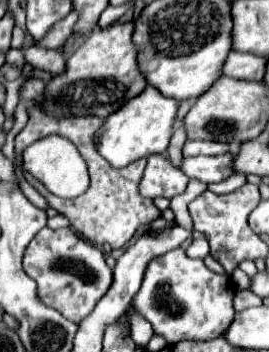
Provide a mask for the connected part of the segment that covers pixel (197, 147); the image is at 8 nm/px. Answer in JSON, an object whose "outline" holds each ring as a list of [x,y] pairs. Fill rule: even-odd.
{"outline":[[[187,141],[183,147],[183,155],[223,155],[229,151],[227,143],[217,141]]]}

